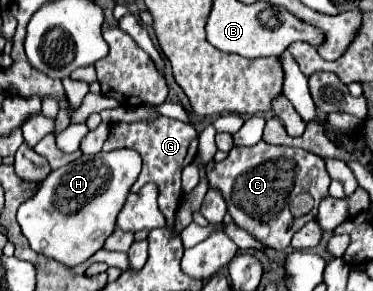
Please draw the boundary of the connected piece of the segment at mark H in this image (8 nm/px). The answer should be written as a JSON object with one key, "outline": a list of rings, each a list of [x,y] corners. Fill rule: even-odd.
{"outline":[[[123,148],[82,156],[76,162],[52,170],[46,180],[40,182],[36,194],[18,208],[18,224],[22,228],[22,234],[28,238],[32,250],[54,258],[68,268],[88,260],[112,234],[116,226],[116,216],[141,169],[140,154]],[[106,166],[111,173],[109,182],[106,182]]]}

